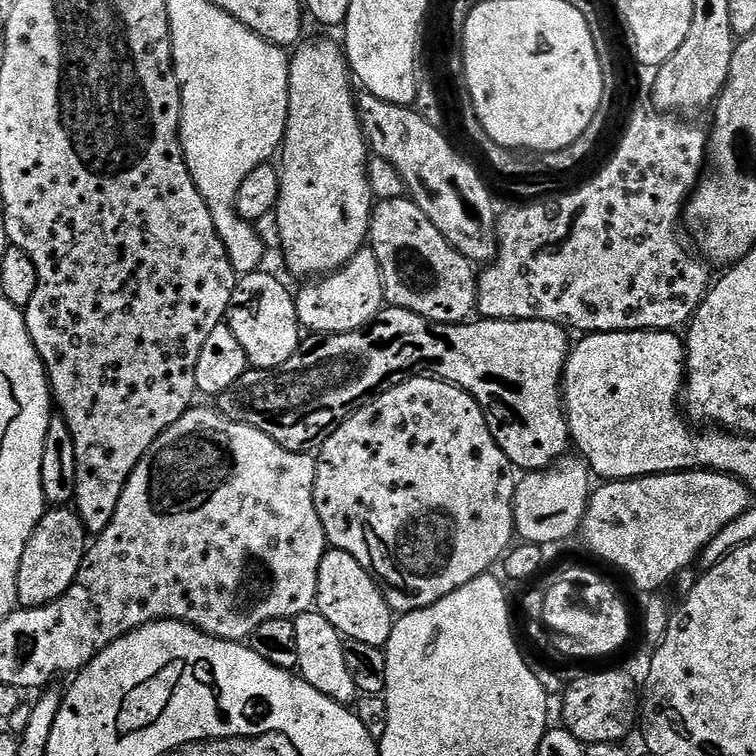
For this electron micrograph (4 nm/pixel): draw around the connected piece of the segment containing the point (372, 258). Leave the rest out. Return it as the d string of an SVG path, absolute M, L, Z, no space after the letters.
M370 246L361 248L360 252L354 254L354 258L350 258L350 262L346 262L346 266L342 266L337 272L330 272L323 278L316 278L305 284L308 285L301 292L297 291L295 293L296 309L298 310L301 329L312 334L359 332L361 328L366 327L376 319L376 315L386 304L382 270L378 266L378 258Z

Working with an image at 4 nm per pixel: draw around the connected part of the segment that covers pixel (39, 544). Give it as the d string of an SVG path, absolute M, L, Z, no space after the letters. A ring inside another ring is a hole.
M49 507L38 522L18 566L18 604L20 608L41 608L66 594L75 582L90 547L90 534L75 507Z

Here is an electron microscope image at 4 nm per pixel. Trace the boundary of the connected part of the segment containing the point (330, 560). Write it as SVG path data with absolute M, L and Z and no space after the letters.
M329 547L324 553L322 566L318 566L318 590L314 608L345 640L366 642L369 646L383 648L392 633L394 613L386 602L384 589L364 569L362 562L346 554L346 550Z

